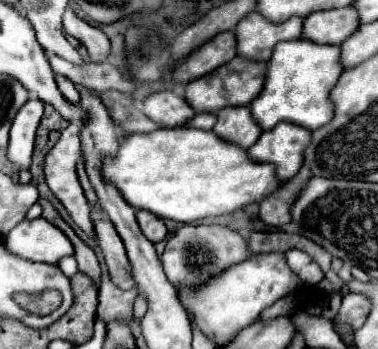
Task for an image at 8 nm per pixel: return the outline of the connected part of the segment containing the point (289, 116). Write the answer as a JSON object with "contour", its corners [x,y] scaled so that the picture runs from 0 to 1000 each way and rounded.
{"contour":[[[802,112],[733,123],[722,163],[706,175],[696,261],[659,295],[659,318],[675,352],[696,375],[722,370],[743,347],[786,352],[817,375],[860,358],[881,335],[870,261],[886,249],[897,215],[907,209],[892,163],[892,129],[839,129]]]}

